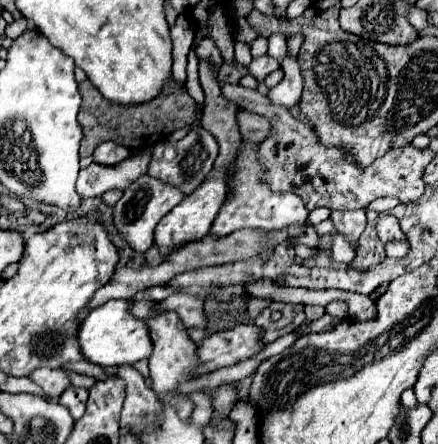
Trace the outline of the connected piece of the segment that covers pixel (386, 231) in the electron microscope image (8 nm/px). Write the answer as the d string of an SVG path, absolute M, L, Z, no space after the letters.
M388 214L388 218L380 218L380 220L378 220L378 224L376 224L376 232L378 232L382 244L392 242L392 240L396 240L396 242L406 240L404 232L402 232L400 226L398 226L398 220L396 220L394 216L390 216L390 214Z

